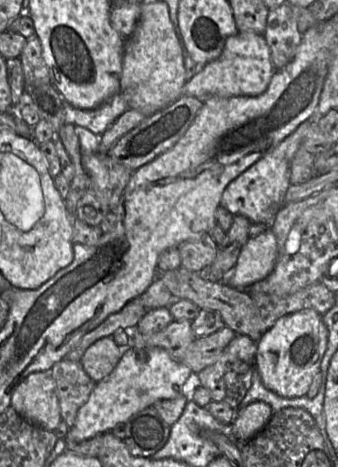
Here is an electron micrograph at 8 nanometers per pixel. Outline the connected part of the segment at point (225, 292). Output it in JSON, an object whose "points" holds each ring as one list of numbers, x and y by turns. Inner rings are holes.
{"points":[[157,264,157,276,159,276,162,279,163,283,169,289,169,291,172,293,172,295,174,296,175,299,186,299,186,300,190,300,195,305,197,305,198,308,200,308,200,310,201,309,207,309,207,310,217,311,221,315,221,317,222,317,225,325,226,325,226,327,228,327,232,331,234,331,236,335,246,335,251,340,257,342,260,339,260,337,265,333,265,332,261,332,261,330,259,330,257,328,257,320,256,320,255,315,254,315,254,304,253,304,253,300,252,300,251,296,249,295,249,293,247,293,245,290,235,289,235,288,231,287,229,284,227,284,227,283,225,283,223,281,210,281,209,279,206,278,205,273,192,272,192,271,189,271,189,270,181,267,181,266,179,268,177,268,177,269,175,269,175,270,166,271,166,272,163,272,163,273,158,273,158,264]]}

